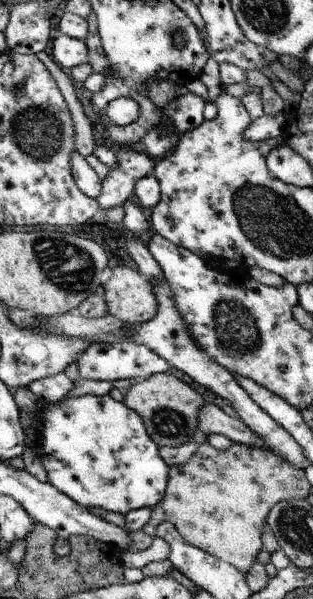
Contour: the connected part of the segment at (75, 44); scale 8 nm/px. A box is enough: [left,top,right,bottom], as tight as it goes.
[49,33,88,71]

